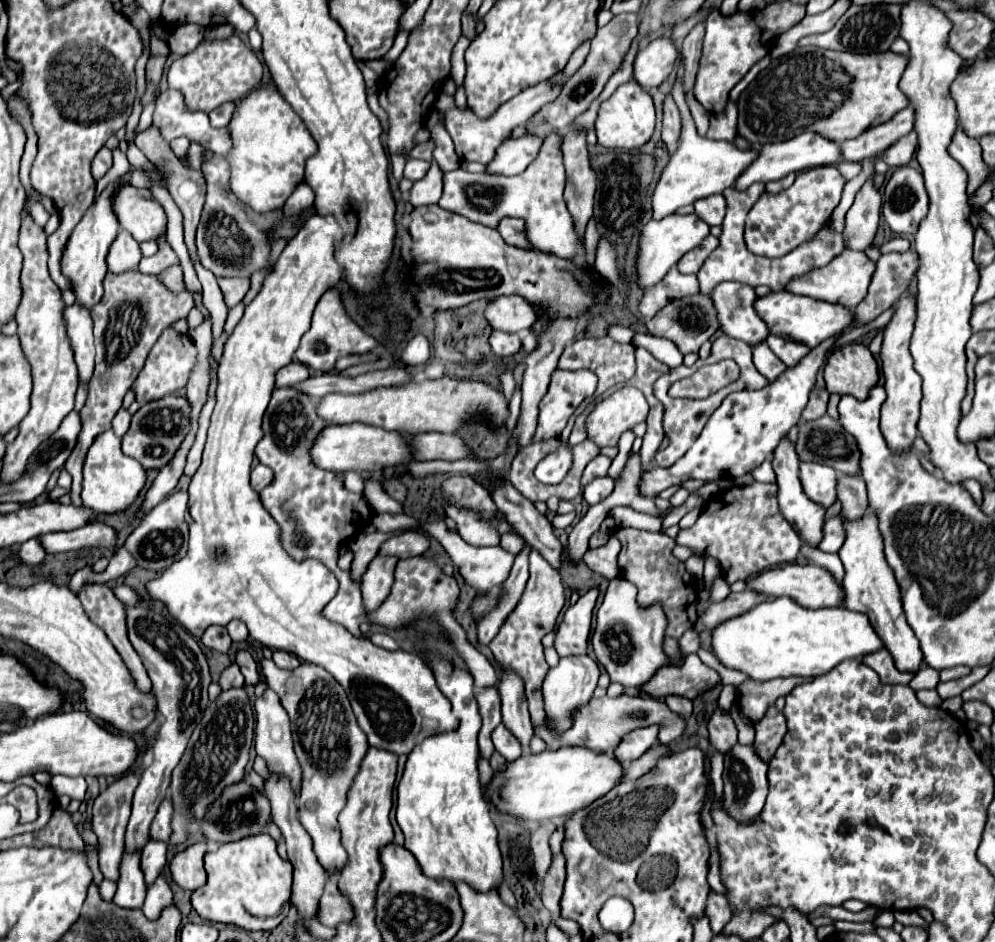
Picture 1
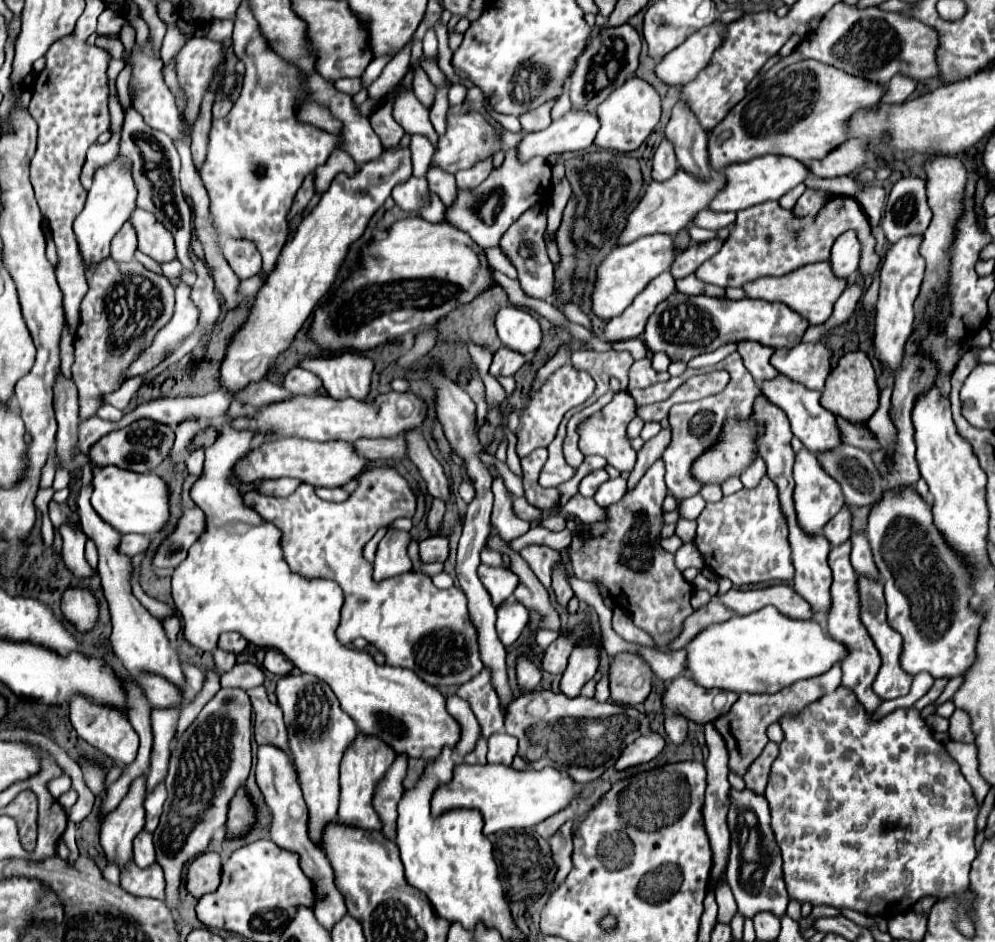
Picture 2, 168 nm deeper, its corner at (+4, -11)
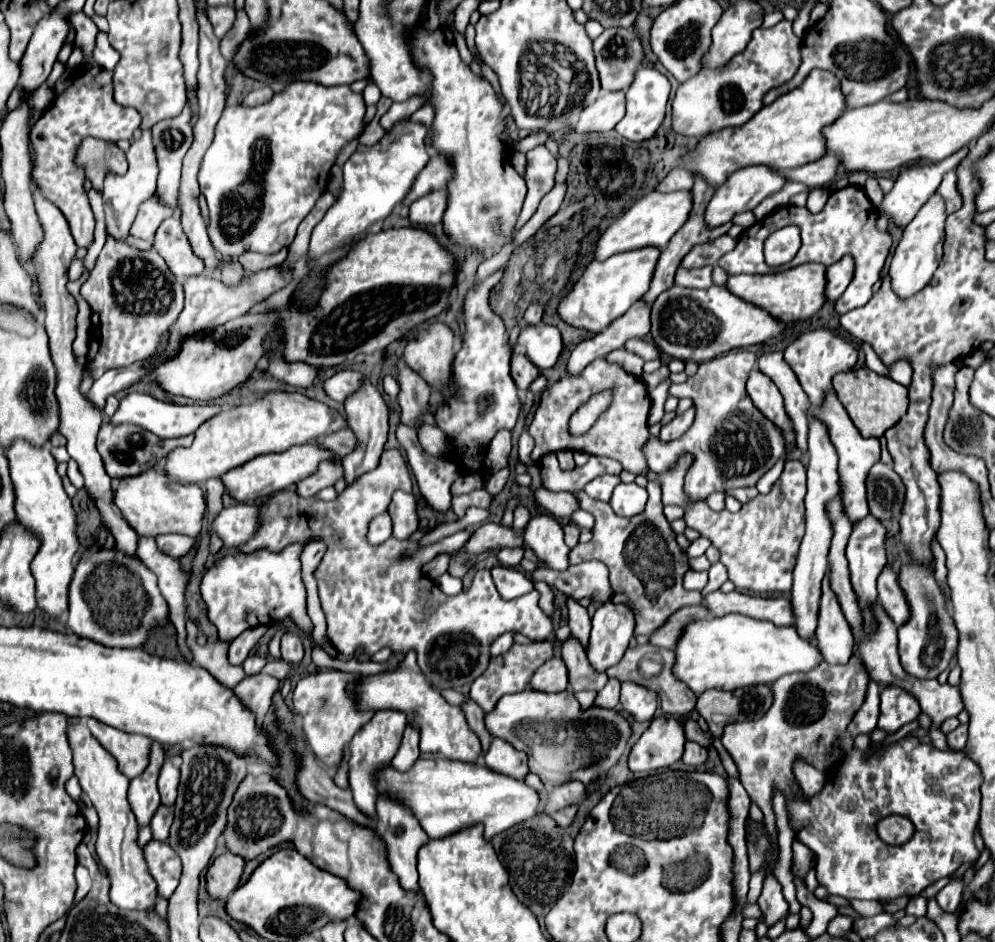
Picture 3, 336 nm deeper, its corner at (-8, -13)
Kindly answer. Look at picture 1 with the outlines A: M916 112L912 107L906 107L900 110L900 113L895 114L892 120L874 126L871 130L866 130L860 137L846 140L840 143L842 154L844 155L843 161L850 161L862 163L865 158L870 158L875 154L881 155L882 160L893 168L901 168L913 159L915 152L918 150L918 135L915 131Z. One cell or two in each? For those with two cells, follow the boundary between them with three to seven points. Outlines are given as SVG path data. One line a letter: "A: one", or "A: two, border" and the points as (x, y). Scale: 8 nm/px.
A: two, border (915, 131), (911, 131), (892, 143), (880, 154)

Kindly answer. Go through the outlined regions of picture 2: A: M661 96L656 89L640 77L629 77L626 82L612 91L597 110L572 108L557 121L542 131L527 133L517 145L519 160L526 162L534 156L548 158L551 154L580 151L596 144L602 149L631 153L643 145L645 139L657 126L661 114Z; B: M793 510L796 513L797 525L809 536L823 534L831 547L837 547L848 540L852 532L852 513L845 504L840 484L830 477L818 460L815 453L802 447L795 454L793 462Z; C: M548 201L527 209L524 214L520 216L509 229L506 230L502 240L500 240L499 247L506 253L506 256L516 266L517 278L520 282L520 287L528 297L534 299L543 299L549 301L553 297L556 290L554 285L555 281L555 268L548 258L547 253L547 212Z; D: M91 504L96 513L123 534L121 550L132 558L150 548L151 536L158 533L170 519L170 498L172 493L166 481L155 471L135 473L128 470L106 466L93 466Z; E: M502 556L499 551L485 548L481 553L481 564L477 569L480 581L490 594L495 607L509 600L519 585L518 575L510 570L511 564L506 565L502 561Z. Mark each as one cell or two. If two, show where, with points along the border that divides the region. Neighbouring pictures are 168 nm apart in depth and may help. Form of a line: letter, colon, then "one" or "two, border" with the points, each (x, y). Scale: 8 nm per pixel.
A: two, border (595, 110), (594, 112), (599, 122), (597, 133), (593, 138), (594, 143)
B: two, border (845, 504), (822, 527), (822, 532)
C: one
D: two, border (123, 534), (137, 532), (150, 536)
E: two, border (481, 563), (484, 562), (491, 566), (501, 566), (509, 569)

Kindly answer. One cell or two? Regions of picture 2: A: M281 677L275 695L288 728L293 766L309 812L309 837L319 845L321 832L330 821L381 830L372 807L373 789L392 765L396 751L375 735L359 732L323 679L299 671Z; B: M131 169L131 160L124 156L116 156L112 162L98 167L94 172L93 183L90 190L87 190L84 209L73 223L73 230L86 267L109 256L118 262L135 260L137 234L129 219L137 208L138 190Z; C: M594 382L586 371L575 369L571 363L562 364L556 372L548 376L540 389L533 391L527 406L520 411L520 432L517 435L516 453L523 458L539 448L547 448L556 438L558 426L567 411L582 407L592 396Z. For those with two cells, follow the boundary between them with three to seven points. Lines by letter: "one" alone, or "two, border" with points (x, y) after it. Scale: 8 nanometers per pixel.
A: two, border (359, 732), (344, 750), (339, 761), (339, 794), (336, 820)
B: two, border (128, 220), (113, 235), (109, 246), (110, 255)
C: one

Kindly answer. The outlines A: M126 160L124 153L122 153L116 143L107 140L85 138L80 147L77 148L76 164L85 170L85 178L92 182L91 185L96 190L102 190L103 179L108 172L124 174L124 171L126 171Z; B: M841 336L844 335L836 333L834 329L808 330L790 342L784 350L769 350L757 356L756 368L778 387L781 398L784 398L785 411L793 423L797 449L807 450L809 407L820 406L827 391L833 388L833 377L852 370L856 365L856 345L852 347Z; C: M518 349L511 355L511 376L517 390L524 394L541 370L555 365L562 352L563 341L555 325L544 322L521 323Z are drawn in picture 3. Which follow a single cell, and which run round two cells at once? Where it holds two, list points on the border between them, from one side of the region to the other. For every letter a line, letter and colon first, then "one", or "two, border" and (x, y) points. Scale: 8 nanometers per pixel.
A: one
B: two, border (783, 350), (784, 361), (795, 374), (811, 405)
C: two, border (518, 350), (522, 351), (540, 370)

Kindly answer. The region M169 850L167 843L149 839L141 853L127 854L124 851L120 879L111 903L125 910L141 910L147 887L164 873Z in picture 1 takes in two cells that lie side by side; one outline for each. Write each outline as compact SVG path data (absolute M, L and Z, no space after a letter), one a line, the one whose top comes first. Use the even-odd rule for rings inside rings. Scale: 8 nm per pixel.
M149 841L141 851L140 869L142 869L145 886L149 887L164 873L168 860L169 847L165 842Z
M124 851L120 863L120 879L111 903L125 910L141 910L145 902L147 886L140 869L141 853L127 854Z

